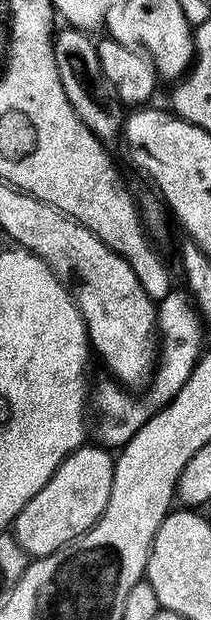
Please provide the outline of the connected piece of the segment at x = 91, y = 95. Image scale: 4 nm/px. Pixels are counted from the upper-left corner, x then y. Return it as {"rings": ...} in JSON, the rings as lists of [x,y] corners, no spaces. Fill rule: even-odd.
{"rings":[[[70,25],[56,30],[55,60],[61,77],[61,85],[65,89],[65,97],[69,97],[69,105],[81,117],[81,121],[105,145],[118,140],[123,133],[125,107],[120,103],[109,77],[105,77],[105,69],[101,69],[101,57],[96,40],[90,39],[86,30]]]}

